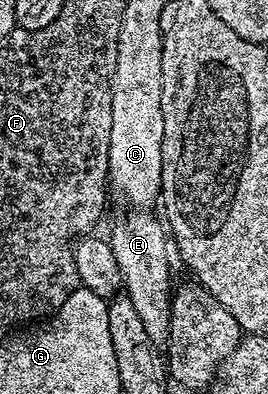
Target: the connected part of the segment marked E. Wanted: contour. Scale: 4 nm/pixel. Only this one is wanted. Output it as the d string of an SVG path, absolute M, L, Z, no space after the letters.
M134 211L131 217L120 221L112 229L110 244L114 251L116 268L122 276L122 289L134 303L134 311L138 311L150 339L161 347L167 346L170 335L170 315L172 314L172 269L168 266L168 249L164 246L166 229L154 218L142 211Z

